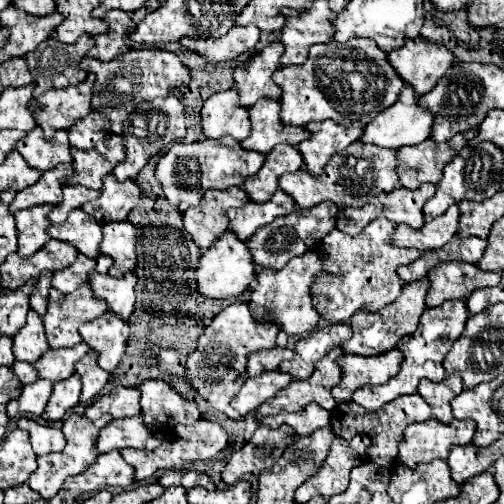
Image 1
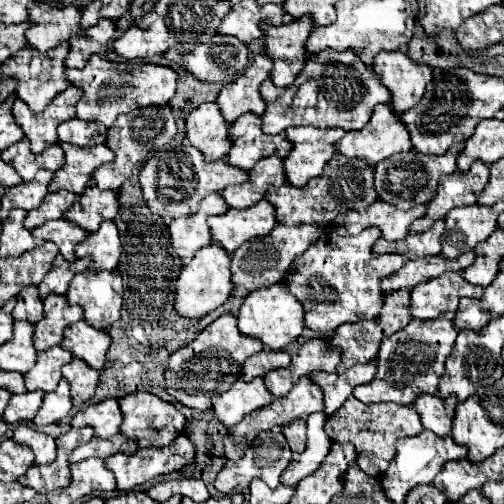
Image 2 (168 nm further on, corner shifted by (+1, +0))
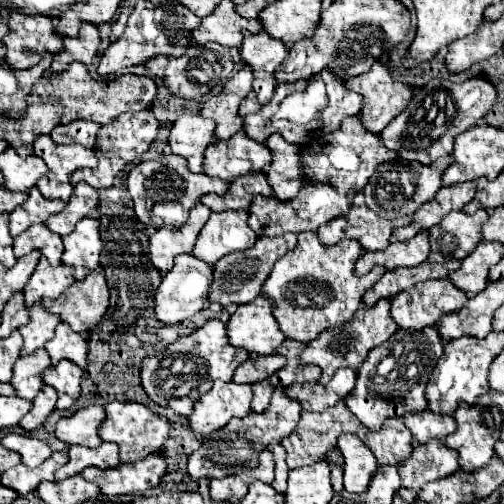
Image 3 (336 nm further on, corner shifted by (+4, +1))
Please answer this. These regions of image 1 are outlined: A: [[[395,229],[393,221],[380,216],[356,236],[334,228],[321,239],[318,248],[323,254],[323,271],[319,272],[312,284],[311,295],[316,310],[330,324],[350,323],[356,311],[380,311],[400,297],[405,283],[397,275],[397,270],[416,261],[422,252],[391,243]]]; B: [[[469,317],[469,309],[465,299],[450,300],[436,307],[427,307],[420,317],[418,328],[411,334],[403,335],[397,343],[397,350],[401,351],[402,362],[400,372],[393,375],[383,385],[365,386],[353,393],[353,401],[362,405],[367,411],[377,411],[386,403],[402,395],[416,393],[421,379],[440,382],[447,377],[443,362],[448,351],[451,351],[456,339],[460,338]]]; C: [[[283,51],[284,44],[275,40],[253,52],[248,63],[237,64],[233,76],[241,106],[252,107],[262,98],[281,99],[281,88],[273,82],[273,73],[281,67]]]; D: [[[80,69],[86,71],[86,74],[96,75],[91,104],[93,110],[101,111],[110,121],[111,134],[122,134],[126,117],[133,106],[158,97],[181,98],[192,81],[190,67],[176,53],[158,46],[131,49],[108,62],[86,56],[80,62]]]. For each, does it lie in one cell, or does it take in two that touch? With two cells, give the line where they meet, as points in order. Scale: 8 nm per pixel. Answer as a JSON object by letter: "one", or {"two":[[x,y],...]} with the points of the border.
{"A":"one","B":"one","C":"one","D":"one"}

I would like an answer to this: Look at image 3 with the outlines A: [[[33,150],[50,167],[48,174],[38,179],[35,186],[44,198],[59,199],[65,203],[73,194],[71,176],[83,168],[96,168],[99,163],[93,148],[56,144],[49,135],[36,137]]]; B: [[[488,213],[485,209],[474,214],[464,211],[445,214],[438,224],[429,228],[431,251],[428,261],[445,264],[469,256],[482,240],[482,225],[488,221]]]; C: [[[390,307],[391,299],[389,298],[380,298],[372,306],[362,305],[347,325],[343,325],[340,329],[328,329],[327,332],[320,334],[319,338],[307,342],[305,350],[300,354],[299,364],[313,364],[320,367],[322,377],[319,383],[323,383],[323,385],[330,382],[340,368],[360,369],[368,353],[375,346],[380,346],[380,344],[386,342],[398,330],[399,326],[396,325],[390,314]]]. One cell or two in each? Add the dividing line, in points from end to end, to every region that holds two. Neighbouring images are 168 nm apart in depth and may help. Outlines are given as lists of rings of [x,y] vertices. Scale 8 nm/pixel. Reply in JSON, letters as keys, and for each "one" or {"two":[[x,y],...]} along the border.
{"A":"one","B":"one","C":"one"}

